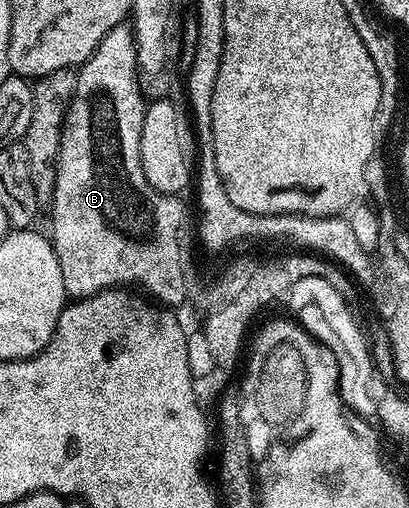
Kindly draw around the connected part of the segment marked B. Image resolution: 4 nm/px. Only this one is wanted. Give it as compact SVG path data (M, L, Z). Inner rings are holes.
M131 26L110 29L98 49L76 71L76 92L64 118L60 157L56 160L50 242L62 269L65 296L78 300L100 291L139 289L149 291L144 293L157 304L176 309L188 295L188 254L192 251L194 231L188 228L188 207L183 198L156 191L146 181L146 173L142 173L140 138L146 98L140 92L140 83L142 76Z

